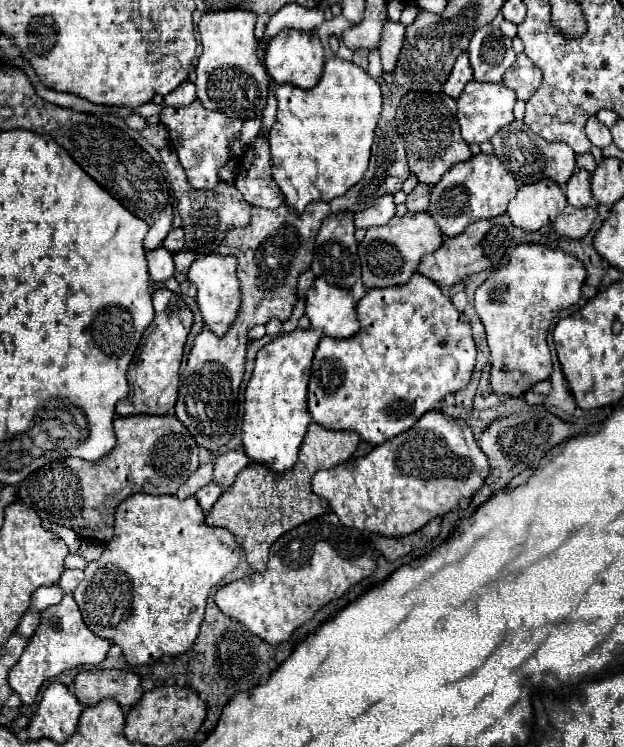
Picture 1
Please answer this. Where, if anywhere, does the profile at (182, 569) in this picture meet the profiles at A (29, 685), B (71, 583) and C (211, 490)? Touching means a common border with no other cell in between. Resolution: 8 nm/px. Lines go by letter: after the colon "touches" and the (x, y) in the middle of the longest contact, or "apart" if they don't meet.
A: touches (86, 624)
B: touches (80, 582)
C: touches (199, 504)

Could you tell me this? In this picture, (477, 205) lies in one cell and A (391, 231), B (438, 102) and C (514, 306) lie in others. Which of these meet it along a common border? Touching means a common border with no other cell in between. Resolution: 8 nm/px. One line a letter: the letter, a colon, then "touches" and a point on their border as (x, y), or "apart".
A: touches (436, 223)
B: touches (449, 169)
C: apart

